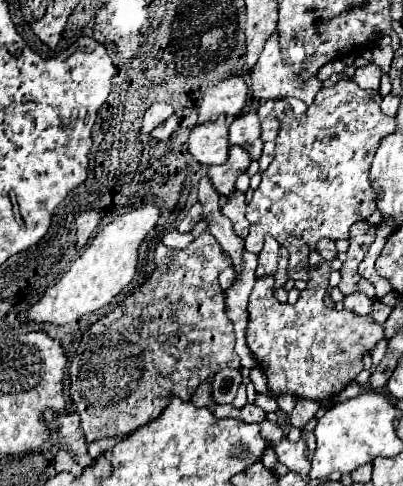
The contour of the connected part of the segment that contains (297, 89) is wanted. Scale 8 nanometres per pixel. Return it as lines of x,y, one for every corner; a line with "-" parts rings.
274,32
268,38
258,62
254,64
250,72
250,82
252,82
250,84
252,96
256,100
274,100
274,98
294,96
294,98
304,100
306,106
314,102
318,88
322,88
322,84
318,86
314,78
308,82
298,80
298,76
284,64
280,56
278,32

